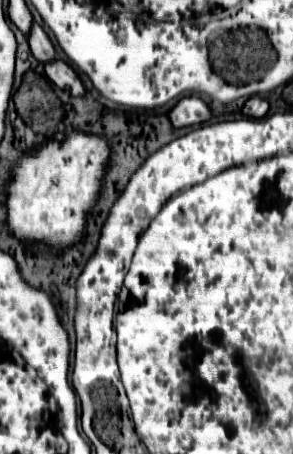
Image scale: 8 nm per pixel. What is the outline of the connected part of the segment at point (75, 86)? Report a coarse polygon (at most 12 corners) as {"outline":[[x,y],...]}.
{"outline":[[64,61],[46,65],[46,75],[72,97],[84,97],[80,77]]}

